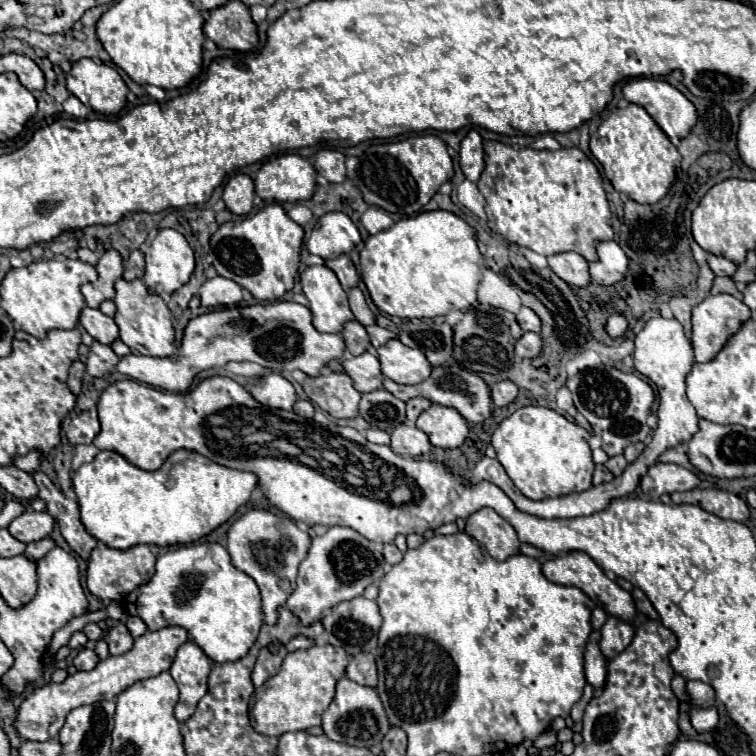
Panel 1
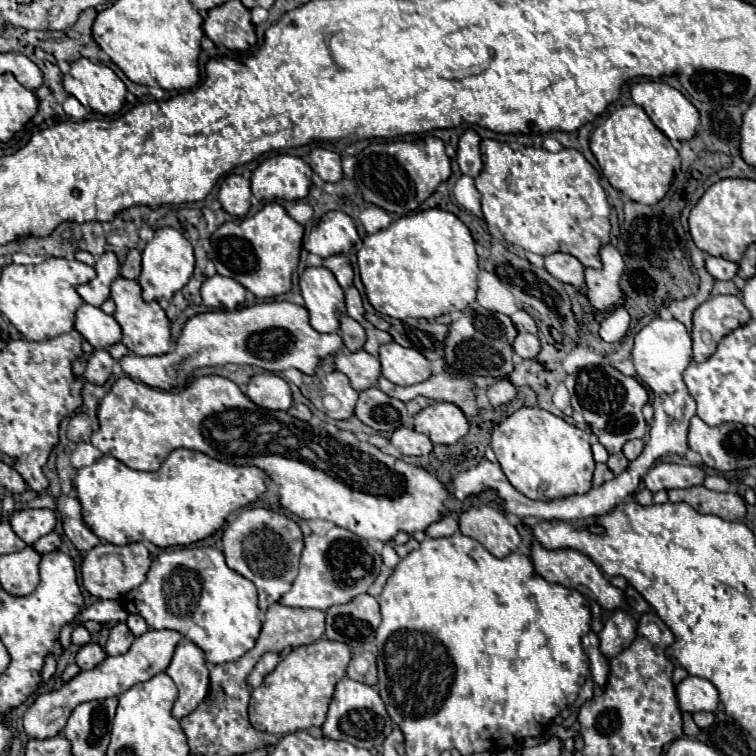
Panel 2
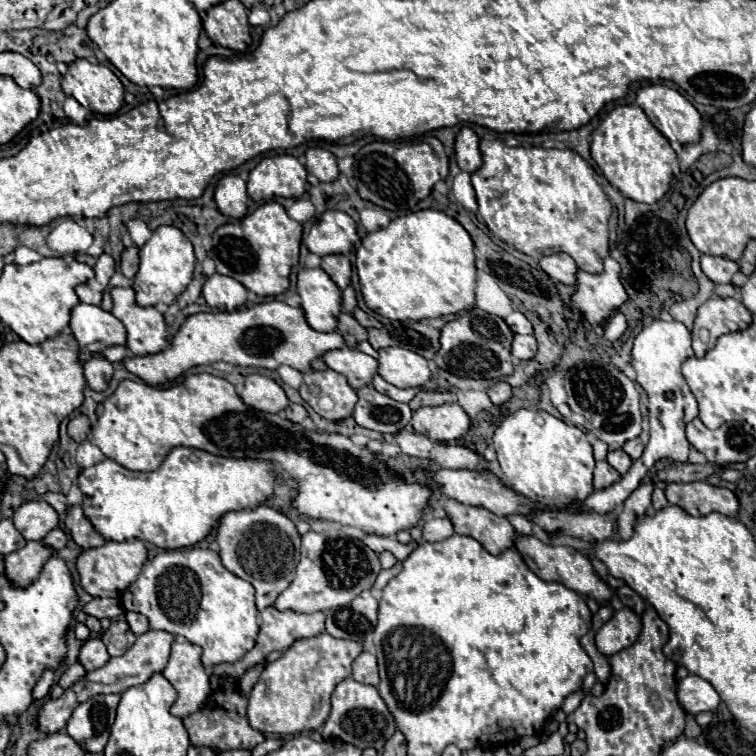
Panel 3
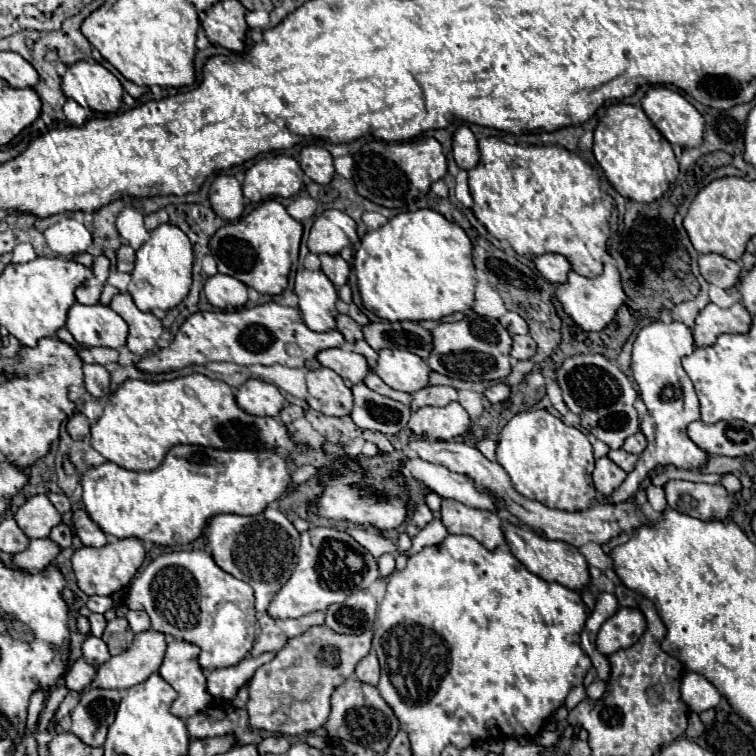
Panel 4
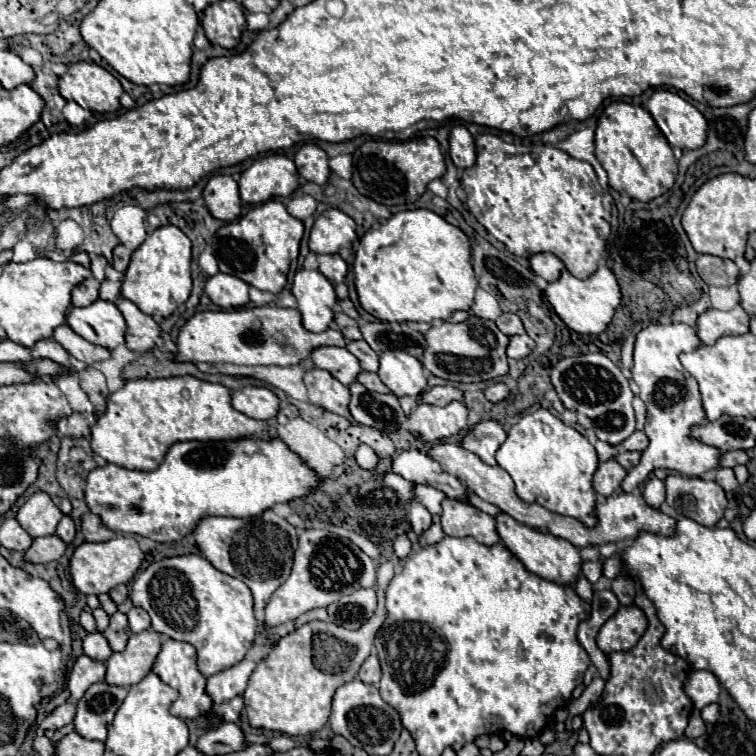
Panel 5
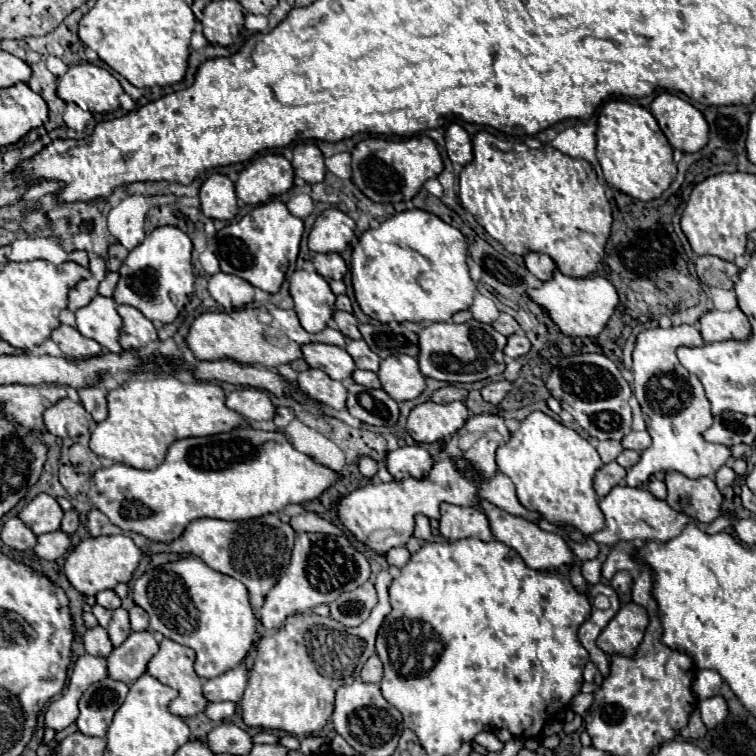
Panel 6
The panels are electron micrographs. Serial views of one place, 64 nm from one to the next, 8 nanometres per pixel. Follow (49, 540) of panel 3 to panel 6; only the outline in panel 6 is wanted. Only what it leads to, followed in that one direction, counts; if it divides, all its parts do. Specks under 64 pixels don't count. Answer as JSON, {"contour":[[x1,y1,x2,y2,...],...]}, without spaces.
{"contour":[[68,510,66,514,64,514,64,520,62,520,62,526,60,526,66,534,74,534,76,532,76,528,78,528,78,510]]}

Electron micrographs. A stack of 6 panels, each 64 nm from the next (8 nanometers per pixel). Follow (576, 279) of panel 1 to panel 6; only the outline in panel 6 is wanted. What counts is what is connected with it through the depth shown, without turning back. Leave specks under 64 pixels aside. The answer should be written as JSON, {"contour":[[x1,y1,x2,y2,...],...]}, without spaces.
{"contour":[[528,252,524,256,524,264,528,268,528,272,532,272,538,280,550,280,552,278,552,272,556,270,554,262,550,256,546,254,538,254,538,252]]}

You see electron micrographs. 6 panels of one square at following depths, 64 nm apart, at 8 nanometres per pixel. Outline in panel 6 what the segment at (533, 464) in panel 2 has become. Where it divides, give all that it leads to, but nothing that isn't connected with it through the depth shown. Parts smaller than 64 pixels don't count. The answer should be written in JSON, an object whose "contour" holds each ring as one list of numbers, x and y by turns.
{"contour":[[534,412,520,422,510,442,496,450,496,464,498,470,514,482,520,504,530,512,540,512,550,524,560,528,572,526,584,538,604,528,604,514,592,488,594,474,602,466,602,460,596,448,572,428,562,426,542,412]]}

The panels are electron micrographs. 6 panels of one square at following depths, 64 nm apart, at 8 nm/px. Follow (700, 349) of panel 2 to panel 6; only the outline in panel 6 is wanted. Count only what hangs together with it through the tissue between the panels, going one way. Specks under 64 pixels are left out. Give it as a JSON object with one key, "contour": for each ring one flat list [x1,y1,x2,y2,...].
{"contour":[[740,308,730,312,710,310,700,318,700,332,706,342,722,342,722,340,748,340,750,322]]}

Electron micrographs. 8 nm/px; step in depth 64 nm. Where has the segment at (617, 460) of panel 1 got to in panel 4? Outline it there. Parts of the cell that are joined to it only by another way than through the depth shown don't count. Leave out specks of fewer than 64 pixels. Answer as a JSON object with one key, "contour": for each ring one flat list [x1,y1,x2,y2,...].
{"contour":[[622,448,612,450,612,452,608,454,608,458,610,458,612,462,616,462,624,472,632,472,632,468,634,468,636,462,638,462,638,456,632,456,630,452,624,452]]}

